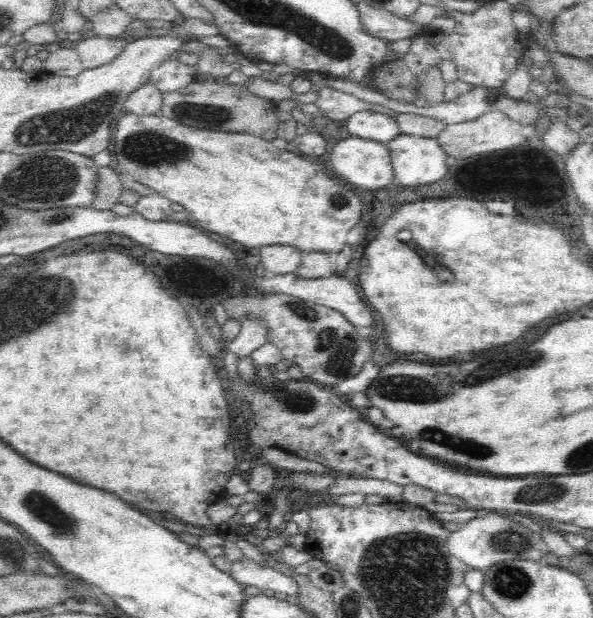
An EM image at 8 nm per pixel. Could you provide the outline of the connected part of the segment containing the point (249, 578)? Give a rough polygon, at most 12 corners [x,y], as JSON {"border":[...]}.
{"border":[[244,556],[228,575],[239,585],[282,597],[298,583]]}

